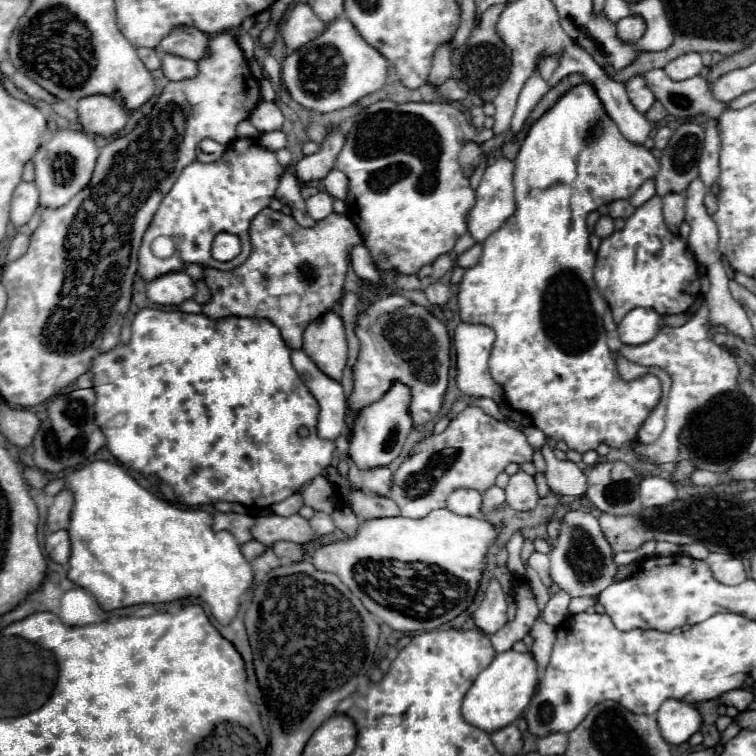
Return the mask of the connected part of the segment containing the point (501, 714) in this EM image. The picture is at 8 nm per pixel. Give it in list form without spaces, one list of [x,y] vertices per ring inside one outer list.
[[[504,651],[498,653],[496,659],[486,667],[478,679],[472,683],[470,691],[464,697],[462,715],[468,723],[492,733],[516,721],[522,711],[528,707],[534,691],[538,685],[538,661],[532,653],[518,653],[518,651]]]

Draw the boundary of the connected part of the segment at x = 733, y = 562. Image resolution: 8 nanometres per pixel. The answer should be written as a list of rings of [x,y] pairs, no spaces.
[[[710,553],[710,557],[706,559],[714,577],[724,583],[724,585],[738,585],[742,581],[746,581],[746,571],[740,559],[732,557],[732,555],[724,555],[724,553]]]

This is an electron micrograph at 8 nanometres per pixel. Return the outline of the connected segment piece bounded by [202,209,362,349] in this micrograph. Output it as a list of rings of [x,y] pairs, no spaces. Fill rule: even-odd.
[[[264,209],[252,219],[250,223],[252,233],[252,253],[250,257],[236,267],[234,271],[216,271],[216,269],[204,269],[204,281],[212,289],[212,299],[202,307],[204,315],[210,319],[222,319],[222,317],[258,317],[268,319],[272,325],[276,325],[282,333],[282,339],[290,349],[302,347],[302,335],[308,323],[312,319],[318,319],[330,307],[334,307],[342,297],[342,283],[346,275],[346,259],[354,245],[358,245],[360,233],[356,231],[356,225],[344,217],[344,215],[328,215],[326,219],[318,221],[312,229],[300,227],[292,215],[284,215],[280,211]]]

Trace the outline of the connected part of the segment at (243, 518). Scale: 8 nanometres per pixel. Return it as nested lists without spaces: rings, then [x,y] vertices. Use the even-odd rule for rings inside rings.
[[[216,513],[214,515],[214,531],[230,531],[240,545],[244,545],[244,543],[248,543],[252,539],[252,533],[250,533],[252,525],[254,525],[252,515],[240,515],[240,513]]]

